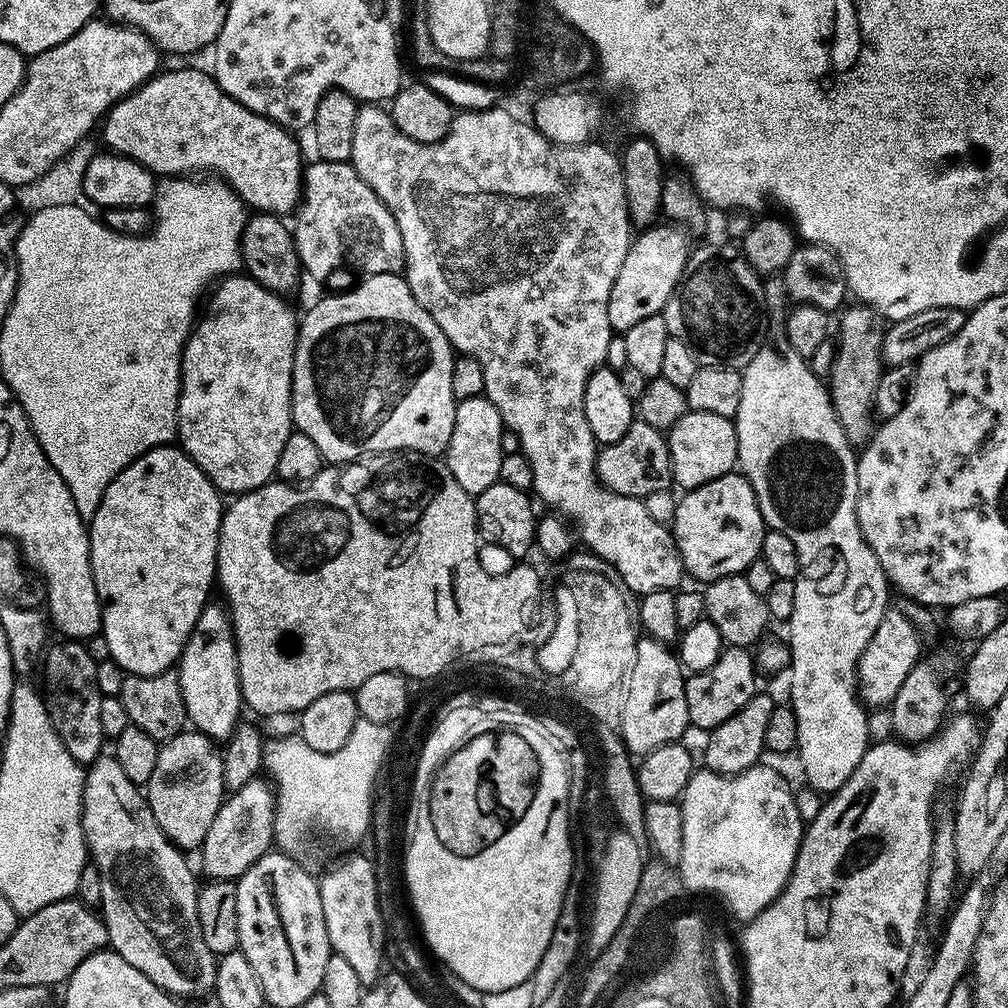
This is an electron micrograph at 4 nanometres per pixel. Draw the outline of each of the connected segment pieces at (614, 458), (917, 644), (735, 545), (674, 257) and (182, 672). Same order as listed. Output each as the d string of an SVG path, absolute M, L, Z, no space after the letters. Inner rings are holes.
M639 418L633 419L630 430L626 430L618 442L605 444L597 451L596 473L611 492L623 496L643 498L654 494L654 490L671 489L674 481L665 433L654 430L654 426L646 426Z
M894 610L885 612L882 622L878 622L878 630L874 630L874 638L870 638L856 667L858 695L869 709L889 707L901 689L902 682L906 681L906 676L921 661L920 648L922 648L920 636L915 632L914 626L906 620L906 614L898 614Z
M733 470L722 478L714 478L714 482L687 489L683 495L676 501L670 531L689 577L711 582L739 576L760 559L766 525L758 498L744 475Z
M663 223L645 227L641 231L644 233L633 239L622 261L622 270L618 270L618 278L614 278L614 290L610 290L610 302L606 306L613 333L623 334L637 322L661 315L678 282L684 277L690 251L689 233L675 223Z
M209 602L202 614L198 614L198 622L194 622L194 630L178 661L178 675L187 723L214 741L227 741L236 725L241 723L242 697L236 636L232 633L232 617L223 603Z

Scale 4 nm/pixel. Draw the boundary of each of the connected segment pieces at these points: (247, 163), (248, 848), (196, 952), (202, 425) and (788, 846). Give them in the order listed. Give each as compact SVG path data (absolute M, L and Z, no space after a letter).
M176 68L173 70L173 72L167 72L167 70L161 71L159 74L152 77L152 79L148 80L141 88L136 88L134 91L130 93L129 96L123 96L120 101L118 101L115 106L108 109L106 115L103 117L102 120L102 128L104 124L104 144L109 153L118 155L118 156L128 156L131 158L131 160L137 160L142 167L147 168L149 172L155 174L157 177L160 178L184 178L187 177L189 174L215 174L219 179L223 180L224 183L229 184L233 190L235 190L238 195L240 196L240 199L244 201L245 205L249 209L255 210L257 213L260 214L285 214L284 212L291 213L293 209L299 205L300 197L302 195L302 177L304 175L304 170L306 167L305 161L300 161L300 144L298 141L295 140L293 133L289 131L287 128L283 128L282 125L276 124L273 120L270 118L266 118L262 114L254 114L254 110L250 110L246 106L242 106L239 104L238 101L236 101L234 98L230 98L223 90L219 88L219 86L216 84L216 78L215 75L209 74L208 76L204 72L199 72L196 68Z
M255 778L225 799L224 805L214 814L210 830L198 849L200 864L208 880L239 880L258 858L273 851L276 834L276 793L267 779Z
M102 754L94 763L87 765L80 817L91 863L95 864L102 878L99 907L102 909L111 951L126 958L126 962L130 962L134 970L142 970L142 974L146 974L150 982L154 982L173 998L211 993L216 986L218 958L210 950L210 946L206 946L202 939L202 926L198 926L198 879L196 880L184 857L187 855L175 844L171 844L158 822L154 822L154 814L145 793L137 784L130 782L130 778L126 778L115 755Z
M233 274L225 276L211 289L212 301L208 304L208 317L197 319L193 330L188 335L188 341L184 343L182 354L182 366L180 367L180 401L178 402L178 433L179 447L188 453L193 462L198 465L210 478L210 482L221 494L239 494L253 492L255 488L269 483L276 476L278 466L278 454L282 454L282 446L286 446L286 438L294 431L292 423L292 371L294 370L294 350L296 349L296 330L298 316L292 313L292 308L287 304L285 297L279 292L271 292L266 286L262 286L257 280L253 280L247 274Z
M767 762L755 764L750 770L742 770L742 774L734 774L733 776L723 776L707 770L696 770L692 773L684 795L679 801L679 806L682 810L682 854L678 861L678 871L683 887L685 885L692 892L713 892L714 895L721 896L725 906L740 919L740 922L750 921L758 914L762 914L762 910L766 910L766 906L774 903L778 894L786 886L786 882L792 877L792 867L796 861L800 840L804 837L806 827L805 817L800 817L800 808L796 805L796 796L792 793L791 786L784 781L783 774L778 769L771 768Z

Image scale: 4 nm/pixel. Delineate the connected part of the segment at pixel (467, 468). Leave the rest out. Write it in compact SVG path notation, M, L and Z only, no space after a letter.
M487 396L466 398L457 403L446 463L450 474L454 474L454 482L458 482L458 486L462 486L462 490L466 490L474 498L479 496L482 490L499 481L498 466L502 466L506 451L504 436L506 437L506 429L502 418L494 402L490 402Z

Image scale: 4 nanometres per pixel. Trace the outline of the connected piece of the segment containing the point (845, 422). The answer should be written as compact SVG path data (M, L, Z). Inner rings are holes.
M867 306L855 307L845 307L839 313L839 316L841 315L840 340L835 341L836 357L830 377L830 395L836 417L844 427L846 438L853 446L863 446L868 443L874 431L872 399L882 371L884 328L881 317L871 308Z

